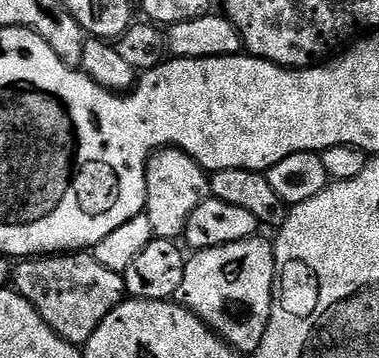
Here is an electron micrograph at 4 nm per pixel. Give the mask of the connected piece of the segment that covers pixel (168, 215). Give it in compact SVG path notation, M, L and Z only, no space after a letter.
M159 148L150 154L146 163L146 207L144 214L152 222L152 230L159 240L177 241L186 231L192 210L210 196L210 182L205 168L197 164L179 148Z

